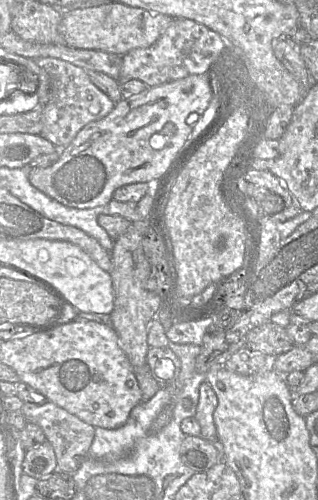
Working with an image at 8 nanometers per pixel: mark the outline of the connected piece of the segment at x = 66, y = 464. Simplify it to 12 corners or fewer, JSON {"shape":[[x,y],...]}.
{"shape":[[51,401],[24,402],[27,422],[53,446],[57,470],[74,474],[95,427]]}

